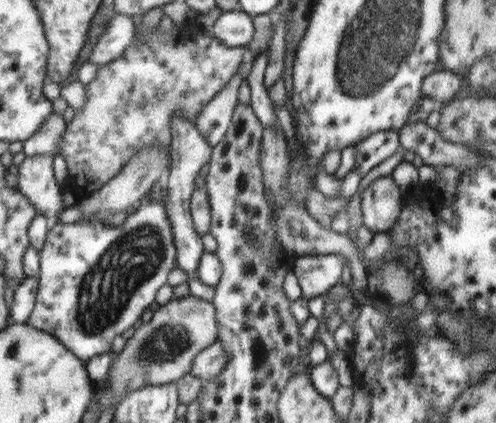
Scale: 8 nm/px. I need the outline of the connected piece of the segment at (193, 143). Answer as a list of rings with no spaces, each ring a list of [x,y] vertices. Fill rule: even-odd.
[[[174,114],[173,121],[170,122],[172,130],[170,146],[170,168],[167,174],[168,201],[166,201],[166,214],[169,215],[170,226],[173,227],[173,240],[176,244],[176,266],[184,270],[189,276],[189,280],[195,278],[196,267],[200,255],[203,253],[201,237],[196,234],[192,224],[188,202],[194,190],[194,178],[198,176],[198,170],[209,162],[211,148],[200,133],[194,128],[193,124],[186,118]]]

